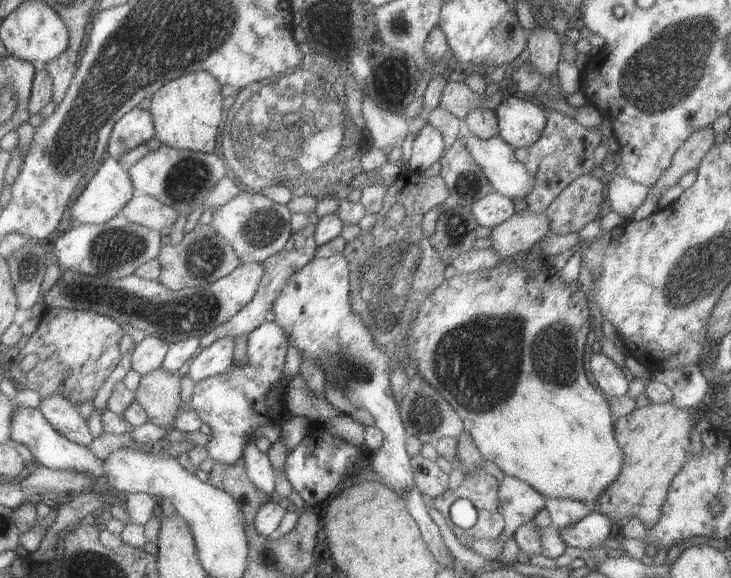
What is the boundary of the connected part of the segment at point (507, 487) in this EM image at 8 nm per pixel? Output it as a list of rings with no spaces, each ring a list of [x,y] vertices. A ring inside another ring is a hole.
[[[506,475],[500,482],[500,512],[506,520],[504,533],[512,537],[516,528],[533,520],[546,506],[546,498],[524,480]]]

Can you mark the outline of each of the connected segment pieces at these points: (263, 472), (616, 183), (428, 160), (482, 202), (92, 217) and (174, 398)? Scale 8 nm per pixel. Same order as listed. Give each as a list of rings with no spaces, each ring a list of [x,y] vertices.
[[[256,441],[250,442],[245,450],[246,464],[249,465],[249,474],[252,480],[264,490],[269,499],[276,498],[276,470],[270,460],[268,452],[262,452]]]
[[[614,174],[605,187],[612,210],[625,221],[632,221],[632,214],[646,200],[650,192],[650,187],[635,183],[622,174]]]
[[[428,122],[414,141],[410,169],[423,173],[430,170],[436,162],[441,162],[447,149],[448,144],[446,144],[444,133],[440,132],[440,129],[436,128],[434,124]]]
[[[493,191],[472,205],[478,224],[482,227],[497,227],[514,215],[514,202],[500,192]]]
[[[110,156],[106,160],[106,164],[102,165],[102,170],[97,172],[94,180],[90,181],[90,186],[86,188],[86,192],[82,192],[82,196],[78,196],[78,200],[71,206],[74,223],[82,225],[106,224],[123,212],[126,204],[134,198],[137,191],[131,172],[126,170],[117,158]]]
[[[165,368],[143,375],[137,390],[140,404],[147,408],[156,426],[176,430],[182,412],[182,377]]]

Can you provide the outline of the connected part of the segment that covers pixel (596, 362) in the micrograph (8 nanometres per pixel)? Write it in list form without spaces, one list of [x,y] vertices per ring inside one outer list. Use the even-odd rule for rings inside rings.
[[[604,353],[592,355],[590,370],[604,394],[610,397],[623,397],[629,391],[629,382],[624,370]]]

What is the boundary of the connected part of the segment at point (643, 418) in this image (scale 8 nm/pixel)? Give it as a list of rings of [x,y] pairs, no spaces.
[[[671,399],[662,403],[651,402],[615,420],[614,434],[622,449],[624,464],[618,478],[593,503],[592,511],[608,516],[613,525],[624,523],[629,518],[638,518],[642,524],[654,526],[662,516],[662,505],[666,502],[672,479],[688,460],[690,432],[700,414],[699,410],[674,406]]]

